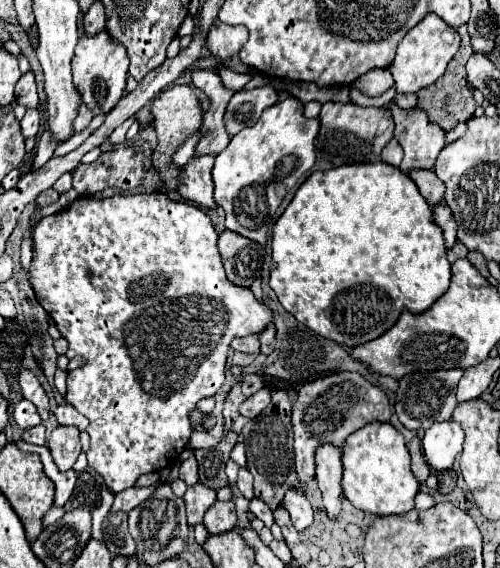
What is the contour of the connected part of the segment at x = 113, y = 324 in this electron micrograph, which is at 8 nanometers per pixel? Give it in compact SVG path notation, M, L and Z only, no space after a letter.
M151 192L151 194L127 194L127 196L111 196L105 200L85 198L79 196L73 204L63 208L59 214L43 218L35 228L35 254L31 262L31 284L37 294L39 304L47 310L55 326L59 328L61 336L69 340L67 358L85 358L87 362L67 374L67 396L65 400L75 406L87 420L87 432L91 436L91 448L87 452L89 466L93 466L107 482L109 490L113 494L127 490L135 484L135 480L141 474L159 472L163 468L173 466L173 462L179 458L179 454L187 448L191 438L191 422L189 422L189 410L205 396L213 396L219 386L225 382L225 360L227 350L233 338L237 336L249 336L249 334L261 334L269 324L273 324L273 310L257 300L249 288L235 286L227 280L221 256L217 250L217 232L211 226L209 216L189 202L175 202L163 192Z

